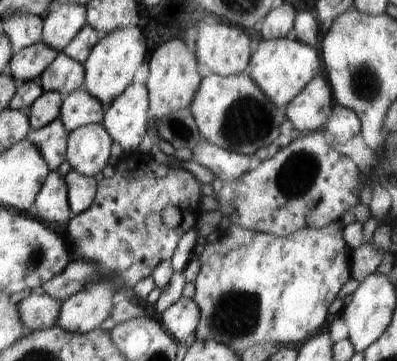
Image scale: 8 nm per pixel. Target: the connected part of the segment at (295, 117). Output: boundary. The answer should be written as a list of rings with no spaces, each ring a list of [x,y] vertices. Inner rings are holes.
[[[319,74],[288,104],[286,116],[292,121],[295,132],[306,134],[314,130],[322,130],[326,120],[314,120],[314,118],[328,116],[330,106],[332,106],[330,88]]]

